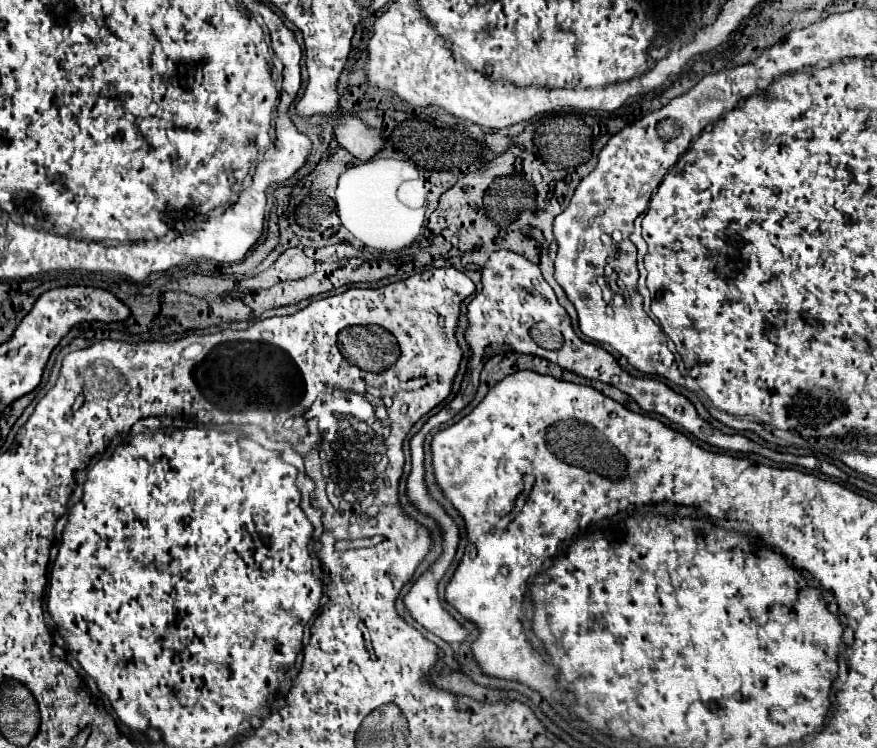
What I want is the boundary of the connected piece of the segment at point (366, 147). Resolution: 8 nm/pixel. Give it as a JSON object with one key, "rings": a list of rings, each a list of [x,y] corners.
{"rings":[[[352,114],[338,120],[334,134],[340,146],[344,146],[360,160],[370,160],[384,146],[384,138],[380,130],[368,128],[362,120],[354,118]]]}

